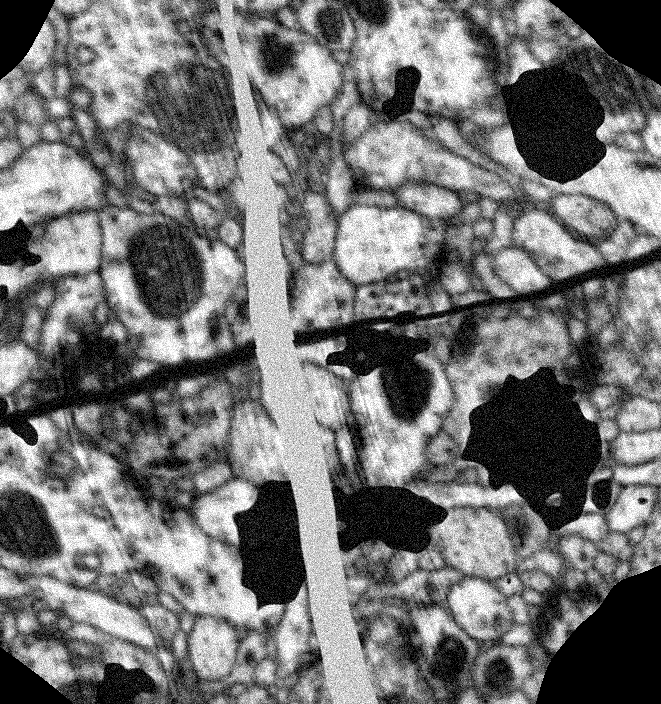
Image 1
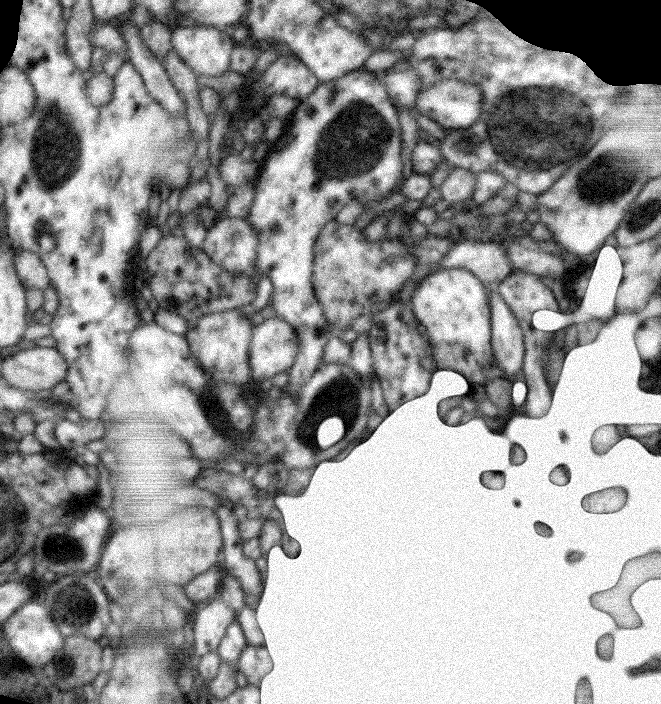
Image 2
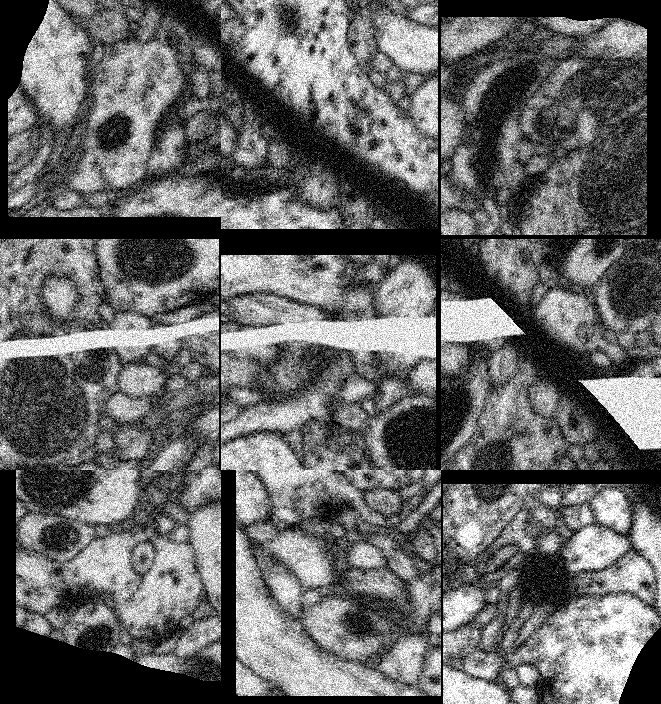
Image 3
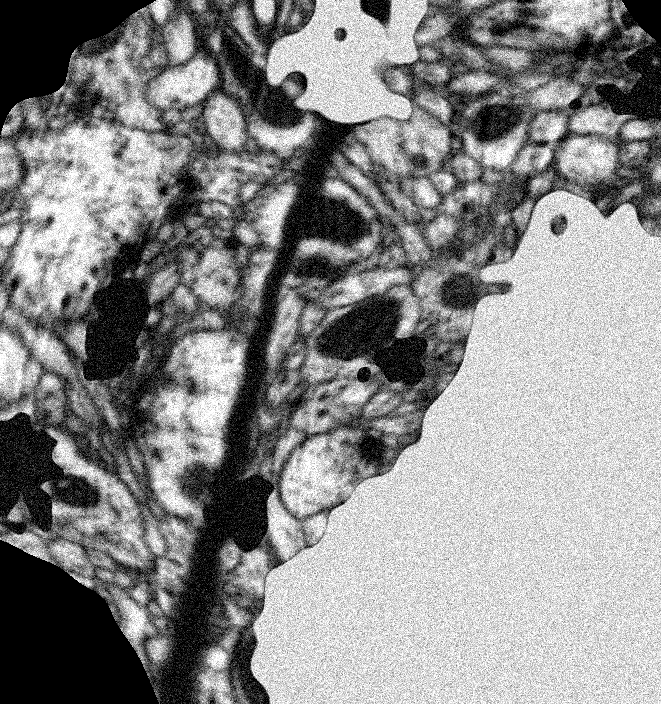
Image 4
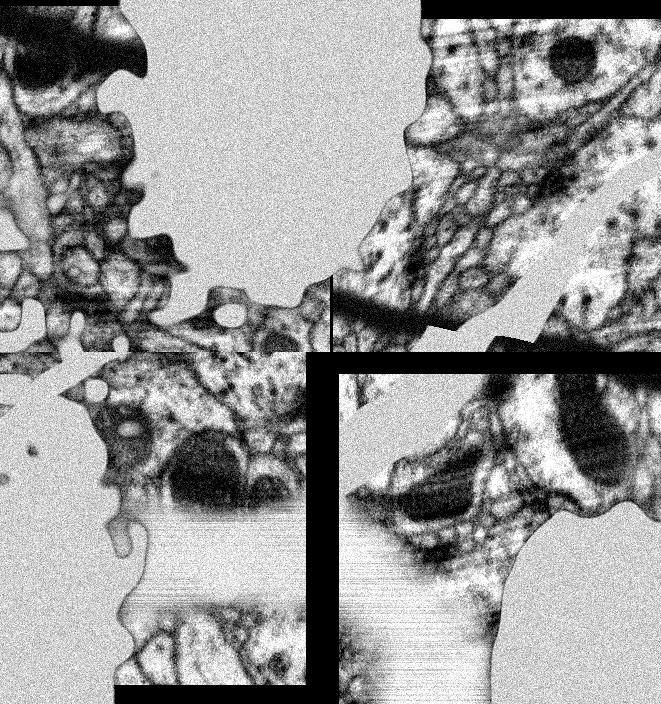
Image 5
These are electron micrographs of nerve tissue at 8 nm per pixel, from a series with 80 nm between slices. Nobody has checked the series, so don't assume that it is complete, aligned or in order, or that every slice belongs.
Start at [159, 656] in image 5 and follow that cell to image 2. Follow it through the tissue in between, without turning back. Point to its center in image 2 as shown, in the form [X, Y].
[506, 346]

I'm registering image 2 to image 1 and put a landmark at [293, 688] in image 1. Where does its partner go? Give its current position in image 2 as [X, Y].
[27, 450]

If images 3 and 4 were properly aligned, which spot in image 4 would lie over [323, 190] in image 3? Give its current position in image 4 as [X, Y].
[206, 328]

